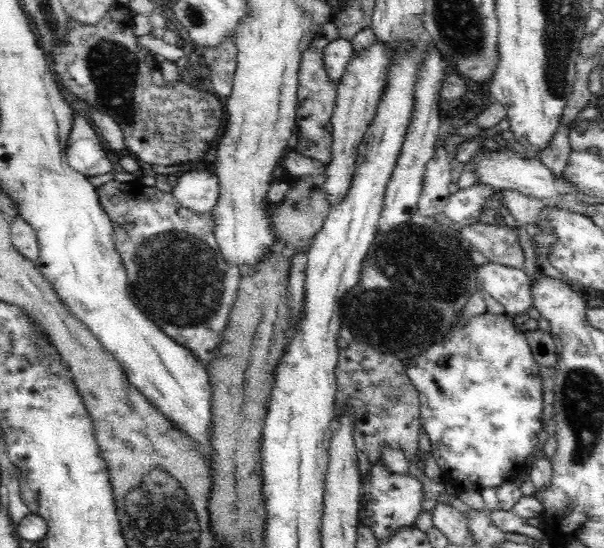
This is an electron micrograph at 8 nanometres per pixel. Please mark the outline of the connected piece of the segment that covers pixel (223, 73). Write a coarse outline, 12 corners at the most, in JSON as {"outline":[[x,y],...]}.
{"outline":[[232,38],[204,48],[215,95],[228,97],[237,68]]}

